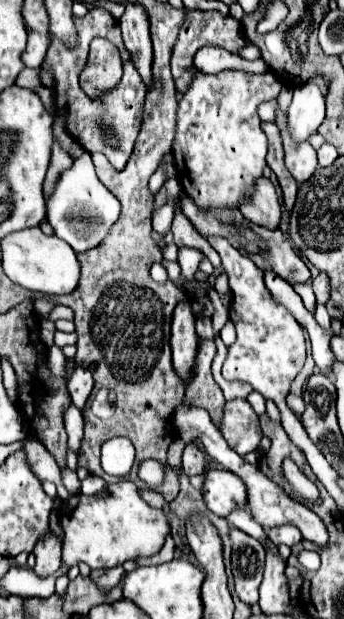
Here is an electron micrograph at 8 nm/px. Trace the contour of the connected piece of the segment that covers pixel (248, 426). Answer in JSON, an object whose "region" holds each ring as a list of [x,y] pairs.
{"region":[[[229,400],[225,404],[225,416],[219,430],[227,444],[241,456],[255,452],[263,436],[259,416],[253,412],[247,400]]]}

